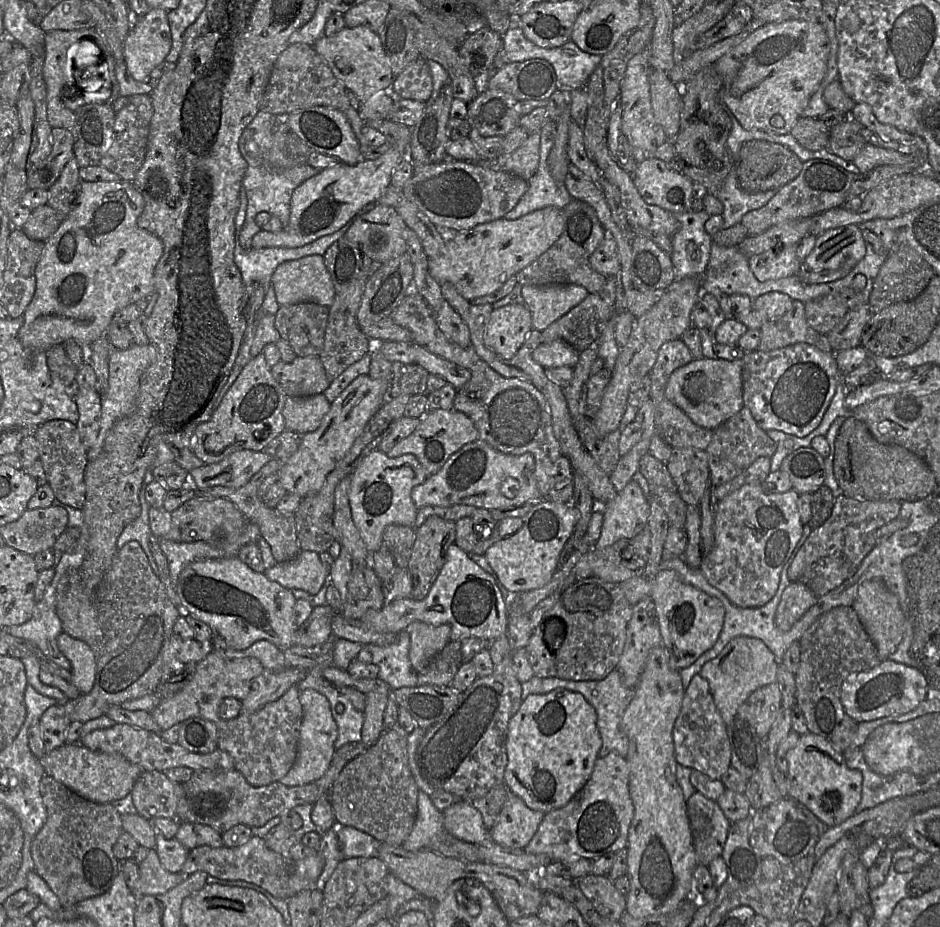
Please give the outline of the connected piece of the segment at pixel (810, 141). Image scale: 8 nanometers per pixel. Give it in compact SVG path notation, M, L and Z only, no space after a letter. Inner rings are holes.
M800 117L791 135L803 148L819 151L828 148L830 129L820 118Z

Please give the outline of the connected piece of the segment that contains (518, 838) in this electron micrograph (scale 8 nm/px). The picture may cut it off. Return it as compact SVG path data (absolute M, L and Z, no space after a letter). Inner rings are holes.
M513 792L507 799L490 830L491 839L502 846L524 849L537 832L545 813L529 808Z

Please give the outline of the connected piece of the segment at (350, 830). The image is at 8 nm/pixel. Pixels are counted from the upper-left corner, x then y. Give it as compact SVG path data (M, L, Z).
M338 826L336 835L343 859L377 857L381 842L371 835L350 826Z

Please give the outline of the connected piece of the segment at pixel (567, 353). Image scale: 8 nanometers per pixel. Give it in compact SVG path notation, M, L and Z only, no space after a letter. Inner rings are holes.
M564 340L541 343L532 353L532 359L545 368L568 366L574 368L580 352Z

